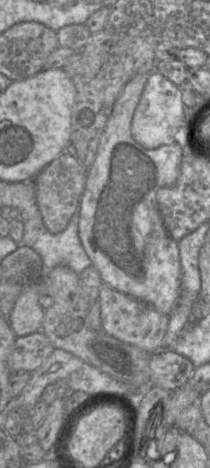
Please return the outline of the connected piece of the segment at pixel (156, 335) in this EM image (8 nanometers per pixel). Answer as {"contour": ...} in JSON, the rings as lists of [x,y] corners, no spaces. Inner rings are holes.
{"contour":[[[102,284],[100,288],[99,302],[102,328],[107,334],[149,353],[164,349],[164,337],[169,324],[169,316],[107,284]]]}

